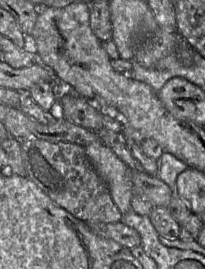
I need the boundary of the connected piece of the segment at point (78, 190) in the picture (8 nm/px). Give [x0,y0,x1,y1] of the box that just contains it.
[21,138,122,222]

